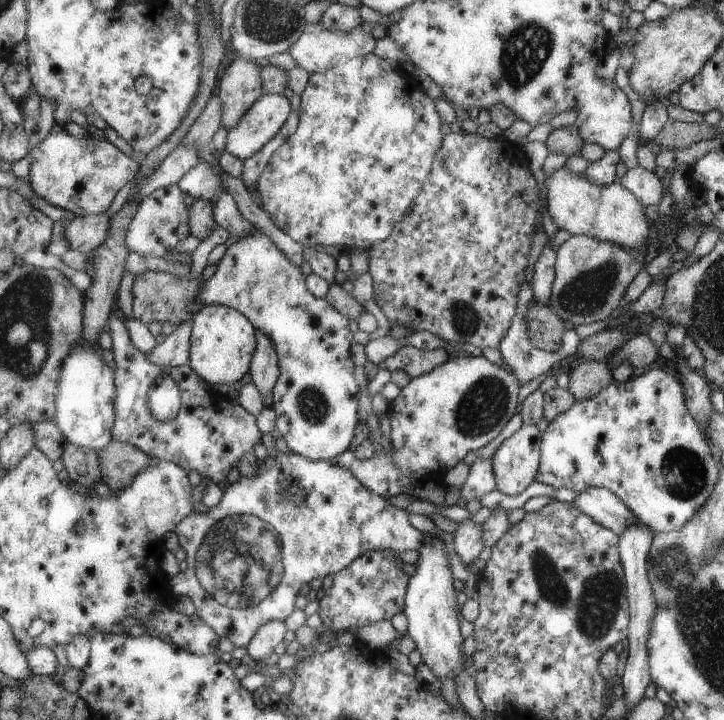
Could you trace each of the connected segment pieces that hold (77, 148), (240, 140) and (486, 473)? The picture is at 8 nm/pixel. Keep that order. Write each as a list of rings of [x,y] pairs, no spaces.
[[[54,123],[52,129],[43,140],[32,150],[33,158],[29,173],[30,184],[38,197],[42,197],[52,206],[74,213],[76,217],[107,212],[118,191],[134,179],[139,169],[139,161],[123,154],[115,145],[99,133],[92,132],[87,139],[74,138],[65,126]]]
[[[263,94],[236,128],[227,132],[224,150],[241,160],[250,158],[276,136],[290,113],[290,101],[284,94]]]
[[[477,458],[471,465],[466,482],[460,487],[460,496],[470,501],[497,490],[491,459]]]

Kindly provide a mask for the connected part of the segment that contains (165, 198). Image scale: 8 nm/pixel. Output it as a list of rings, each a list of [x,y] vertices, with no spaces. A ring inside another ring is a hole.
[[[170,185],[151,192],[139,202],[138,210],[128,227],[125,241],[132,253],[163,257],[171,252],[180,240],[192,233],[189,226],[189,208],[184,203],[184,192],[177,185]]]

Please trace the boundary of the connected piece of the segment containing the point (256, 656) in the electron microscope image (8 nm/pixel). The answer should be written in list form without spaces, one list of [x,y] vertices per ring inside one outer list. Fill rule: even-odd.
[[[278,619],[261,624],[246,646],[247,653],[253,660],[259,662],[261,658],[272,654],[274,647],[283,641],[286,631],[285,621]]]

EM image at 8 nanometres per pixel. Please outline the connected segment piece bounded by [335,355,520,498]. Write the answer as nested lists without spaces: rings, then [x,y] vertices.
[[[483,355],[452,358],[426,374],[413,377],[401,388],[400,394],[391,402],[388,416],[391,419],[391,450],[377,453],[366,460],[358,460],[352,452],[335,456],[338,464],[349,468],[360,483],[376,494],[392,497],[404,493],[410,485],[423,478],[448,472],[472,450],[478,450],[496,438],[506,423],[516,414],[519,380],[510,372],[490,362]]]

